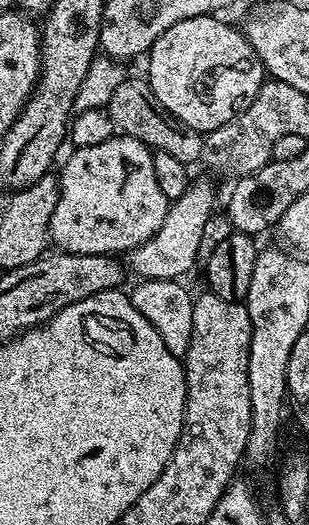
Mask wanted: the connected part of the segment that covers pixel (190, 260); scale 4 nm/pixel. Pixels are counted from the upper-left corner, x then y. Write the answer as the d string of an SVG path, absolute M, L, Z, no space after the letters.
M197 178L190 182L183 196L170 202L167 217L163 225L147 242L141 243L128 252L127 265L144 279L176 279L182 278L189 272L196 259L200 258L200 238L203 237L203 228L215 207L215 189L211 182Z

